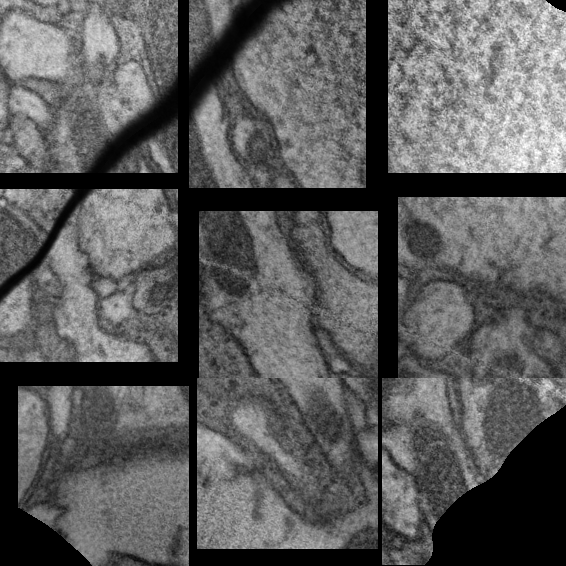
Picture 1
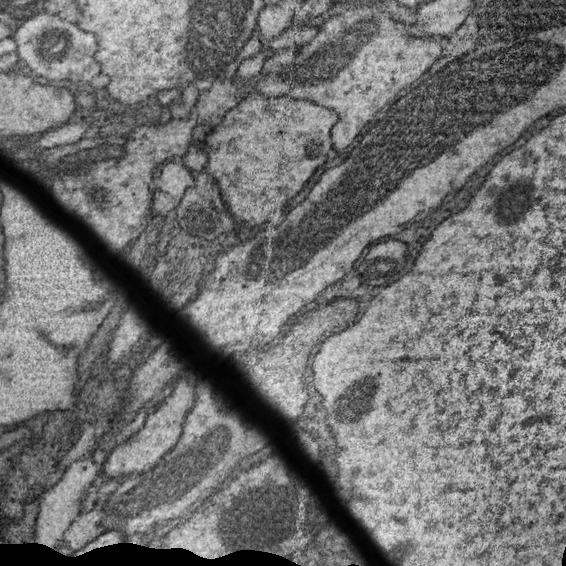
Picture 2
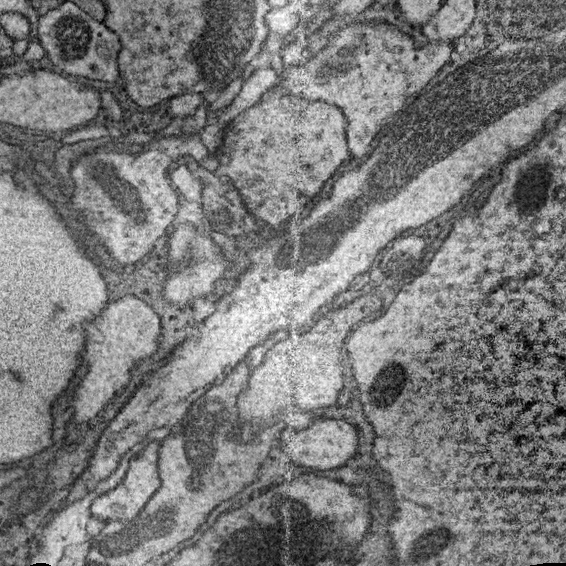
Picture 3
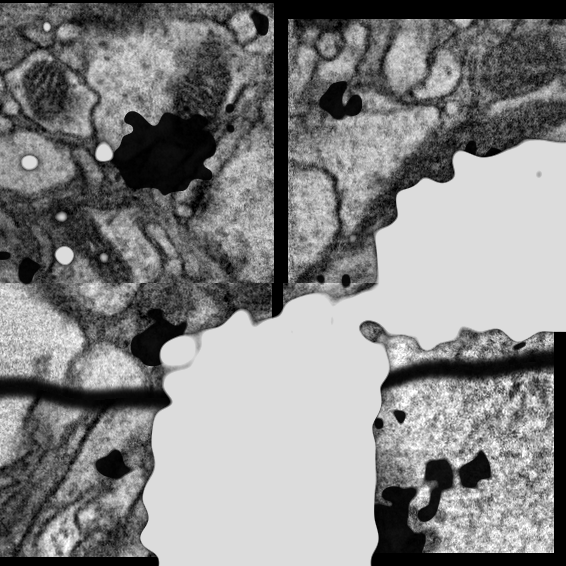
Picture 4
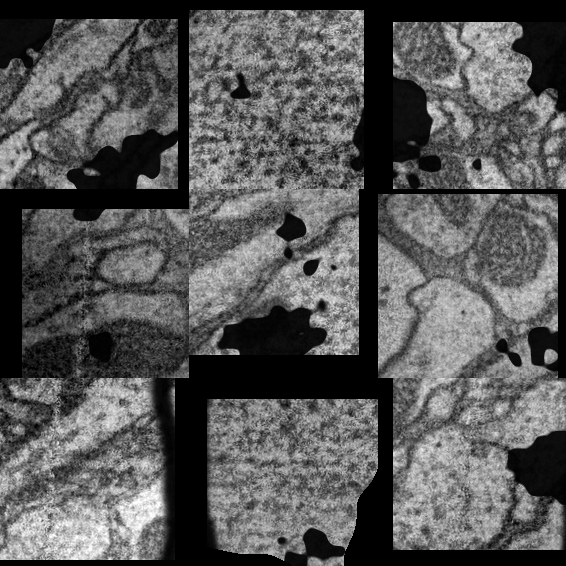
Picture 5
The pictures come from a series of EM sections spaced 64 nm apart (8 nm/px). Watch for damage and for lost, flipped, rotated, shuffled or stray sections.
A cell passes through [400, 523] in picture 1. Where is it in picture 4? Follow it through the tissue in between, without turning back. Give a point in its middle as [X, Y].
[111, 510]

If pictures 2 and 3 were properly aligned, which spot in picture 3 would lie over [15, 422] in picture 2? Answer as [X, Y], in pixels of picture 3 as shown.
[4, 460]

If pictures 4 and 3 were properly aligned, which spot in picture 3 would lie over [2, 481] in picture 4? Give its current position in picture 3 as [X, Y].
[18, 473]

